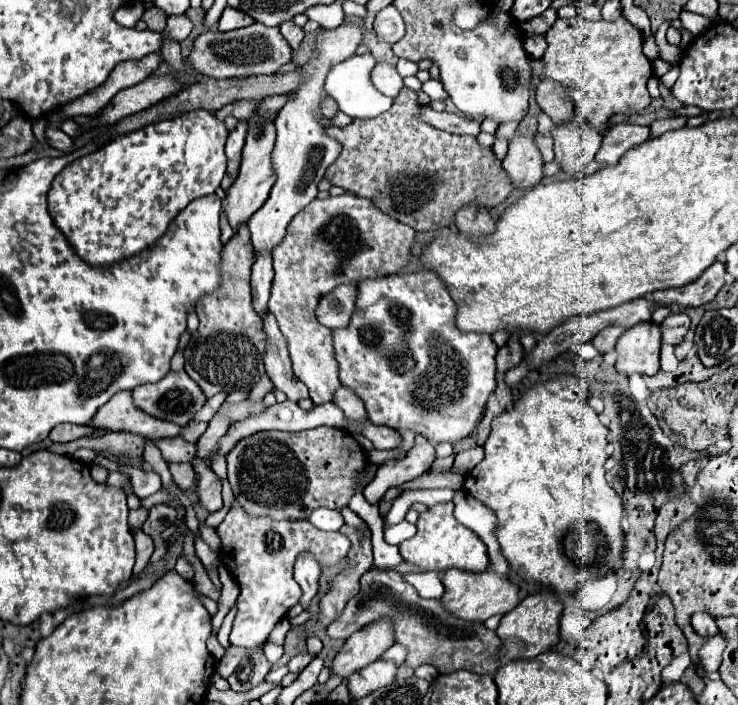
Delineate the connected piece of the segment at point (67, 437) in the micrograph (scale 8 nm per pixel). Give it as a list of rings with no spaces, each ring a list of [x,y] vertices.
[[[61,424],[55,426],[49,434],[51,442],[71,442],[81,437],[89,437],[93,433],[91,426],[73,426],[73,424]]]

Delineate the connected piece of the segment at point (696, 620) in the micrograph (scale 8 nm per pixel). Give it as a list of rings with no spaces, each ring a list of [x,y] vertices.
[[[699,612],[699,614],[693,614],[691,616],[691,626],[693,630],[699,634],[699,636],[715,636],[717,634],[717,624],[715,620],[705,614],[705,612]]]

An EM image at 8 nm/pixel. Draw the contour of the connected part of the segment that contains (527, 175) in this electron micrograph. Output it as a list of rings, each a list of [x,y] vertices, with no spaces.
[[[519,134],[509,142],[507,158],[503,168],[511,178],[515,190],[529,190],[543,178],[543,158],[535,146],[533,136]]]

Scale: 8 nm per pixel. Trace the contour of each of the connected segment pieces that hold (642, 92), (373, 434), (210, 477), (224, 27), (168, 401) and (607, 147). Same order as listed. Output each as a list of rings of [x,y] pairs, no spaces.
[[[581,16],[557,18],[547,30],[545,40],[543,76],[559,82],[569,92],[583,124],[601,128],[613,114],[631,116],[651,104],[647,80],[653,76],[653,66],[641,50],[643,32],[625,18],[615,22],[589,22]]]
[[[369,420],[363,422],[363,436],[367,436],[377,450],[391,450],[391,448],[397,448],[401,446],[401,436],[397,430],[393,428],[385,428],[385,426],[371,426]]]
[[[193,458],[193,468],[197,474],[197,496],[199,504],[211,514],[217,512],[223,506],[221,500],[221,480],[211,470],[211,464],[205,464],[203,458]]]
[[[227,6],[227,8],[223,10],[219,22],[217,22],[217,28],[219,28],[221,32],[229,32],[229,30],[235,30],[235,28],[249,26],[249,24],[253,24],[253,22],[255,22],[255,20],[253,20],[249,14],[241,12],[241,10],[237,10],[237,8]]]
[[[185,370],[169,372],[153,384],[141,384],[133,390],[133,402],[147,414],[185,426],[205,404],[205,394]]]
[[[617,124],[609,128],[607,134],[603,136],[601,148],[597,152],[597,162],[605,166],[615,166],[629,148],[645,142],[649,136],[651,136],[651,130],[647,126]]]

